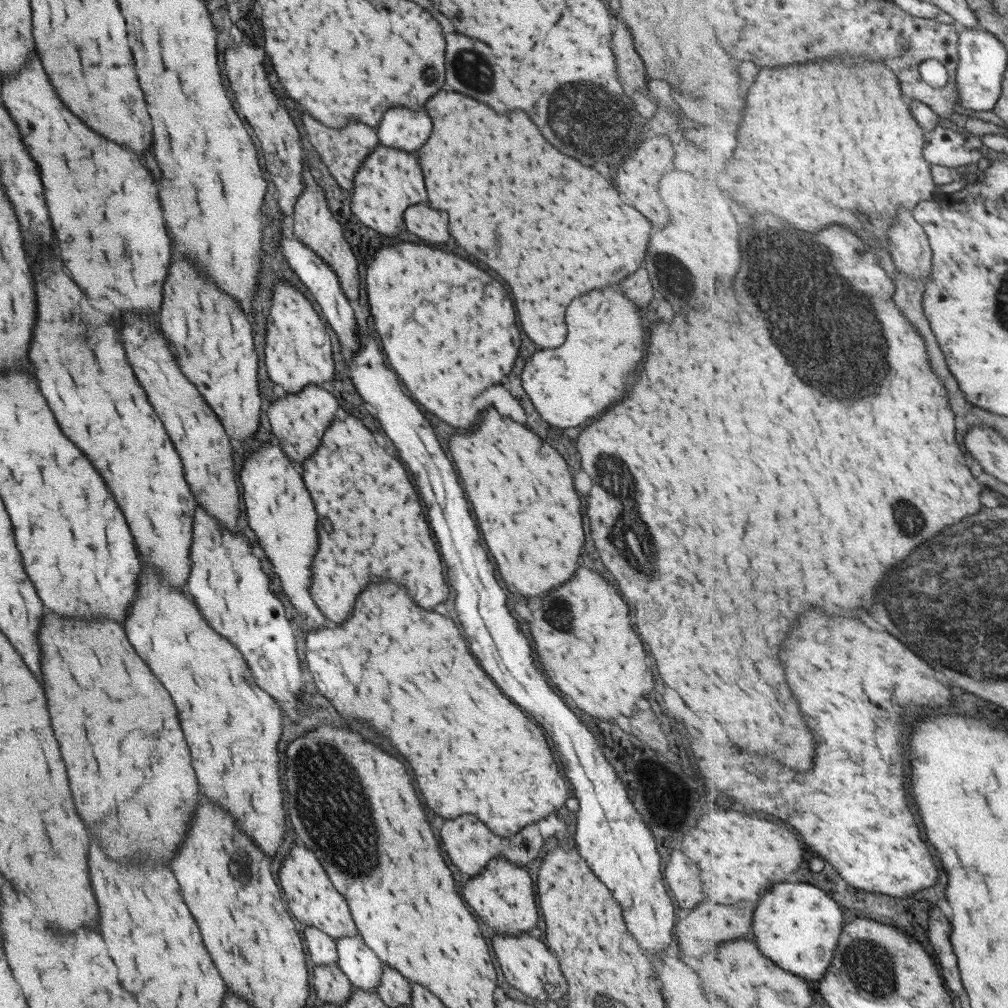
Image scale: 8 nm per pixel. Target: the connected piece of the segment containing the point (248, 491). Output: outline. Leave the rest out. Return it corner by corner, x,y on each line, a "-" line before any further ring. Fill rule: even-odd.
277,441
265,443
260,451
246,451
246,460
238,475
242,483
242,494
246,505
248,524
256,534
260,548
270,560
284,594
300,616
312,618
316,626
326,626
326,618
312,600
310,587
313,583
310,564
318,550
318,532
316,532
316,510
310,500
310,494
302,482
302,476
294,470
292,460

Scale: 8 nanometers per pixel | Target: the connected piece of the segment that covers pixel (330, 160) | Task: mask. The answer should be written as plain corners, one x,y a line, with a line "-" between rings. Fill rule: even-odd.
310,114
302,116
302,122
308,134
310,144
314,146
320,155
322,162
328,167
330,174
336,182
345,190
353,190
353,182
356,171
363,164
363,160
370,154
376,145
380,145
377,131
371,126
366,126
362,122
348,122
344,128
328,128
322,122
316,122

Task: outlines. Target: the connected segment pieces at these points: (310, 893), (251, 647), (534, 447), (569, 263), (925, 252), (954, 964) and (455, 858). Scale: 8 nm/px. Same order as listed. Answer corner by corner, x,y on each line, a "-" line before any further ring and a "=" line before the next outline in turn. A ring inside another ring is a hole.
294,846
283,860
279,871
280,882
288,901
290,912
304,926
313,926
327,933
335,941
343,936
355,937
357,926
346,899
336,890
318,858
304,846
=
197,505
193,520
193,537
190,549
192,574
188,577
186,590
196,600
196,606
200,606
200,612
204,614
204,620
231,642
246,660
251,670
255,683
274,698
283,712
292,722
300,722
300,692
302,692
302,670
298,664
296,655
296,641
294,630
286,618
282,602
270,589
270,577
262,571
260,558
254,555
254,550
249,541
244,539
240,532
231,532
207,513
203,506
=
494,408
484,410
484,418
480,418
480,424
474,430
450,436
448,452
458,468
462,488
474,508
480,530
498,564
498,572
506,582
506,588
520,596
540,596
564,584
578,568
584,544
582,502
574,490
564,458
542,438
508,416
498,414
=
438,92
436,96
432,96
426,102
426,112
434,122
434,130
432,130
428,142
420,150
420,168
424,172
430,206
436,210
446,210
448,212
448,228
450,228
450,234
456,238
456,242
462,248
466,248
466,252
470,252
478,260
486,262
492,270
496,270
504,278
504,282
514,298
518,320
522,322
522,330
528,334
528,338
534,344
540,344
544,348
558,348
566,340
564,312
568,308
568,302
580,294
590,292
590,290
598,290
598,288
616,284
622,278
626,278
628,274
636,272
640,262
646,256
646,250
648,250
650,222
638,210
626,206
620,200
620,194
614,190
614,186
606,178
602,178
596,170
592,170
590,166
582,166
578,160
558,152
550,142
546,142
542,138
540,130
530,122
530,118
522,110
514,110
508,114
496,114
490,106
476,102
474,98
462,96
458,92
=
910,207
900,210
900,218
888,235
896,266
902,272
913,276
917,282
922,280
927,287
927,282
932,280
934,253
929,234
915,217
915,211
=
934,906
932,912
930,912
930,938
932,938
932,944
938,952
938,958
942,962
942,968
944,968
944,978
948,978
948,984
952,986
952,990
956,990
958,994
964,992
964,982
962,982
962,974
960,974
960,968
958,968
958,956
954,952
954,944
952,944
952,924
948,920
948,916
938,908
=
466,814
466,816
460,816
460,818
454,818
454,820
444,822
444,826
440,830
440,840
442,840
444,850
450,856
450,860
458,866
460,872
464,872
468,876
477,876
477,874
480,874
485,870
485,866
497,856
506,858
517,866
527,868
527,864
530,864
540,854
540,850
542,850
545,841
542,835
540,835
539,828
536,824
525,826
524,830
520,830
512,838
502,838
490,832
472,814

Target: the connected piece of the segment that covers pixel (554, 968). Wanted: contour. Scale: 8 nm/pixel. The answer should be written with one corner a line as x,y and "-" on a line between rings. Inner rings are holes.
529,932
514,935
496,933
492,939
492,948
496,950
498,964
506,976
506,982
516,990
520,990
522,994
526,994
528,998
536,998
540,1002
546,1002
550,998
560,1000
562,994
568,992
566,980
558,968
556,958
546,948
544,942
532,938

